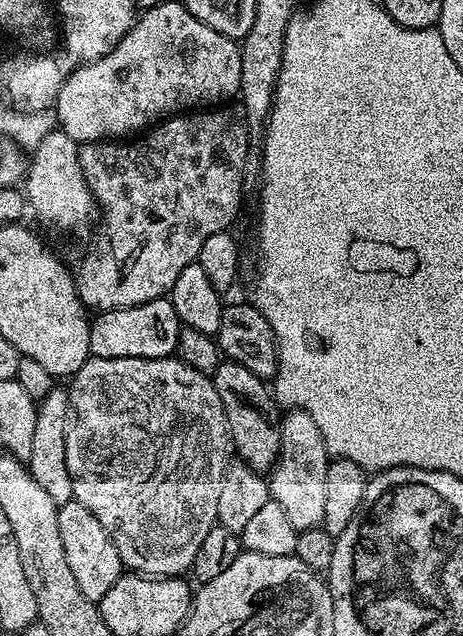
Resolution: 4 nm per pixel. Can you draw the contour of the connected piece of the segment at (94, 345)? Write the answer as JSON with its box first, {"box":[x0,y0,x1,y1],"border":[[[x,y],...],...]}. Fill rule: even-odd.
{"box":[89,298,183,359],"border":[[[168,298],[102,311],[89,325],[89,353],[95,359],[168,359],[176,352],[183,324]]]}

